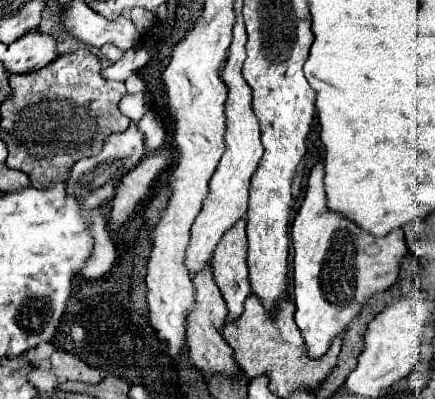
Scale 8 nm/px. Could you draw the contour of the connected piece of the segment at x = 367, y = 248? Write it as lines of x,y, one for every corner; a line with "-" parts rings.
319,158
309,172
305,198
291,226
291,240
295,324
301,330
309,356
319,358
325,354
331,340
347,330
347,324
367,298
395,284
399,260
407,252
407,244
401,228
377,238
327,206
323,158

